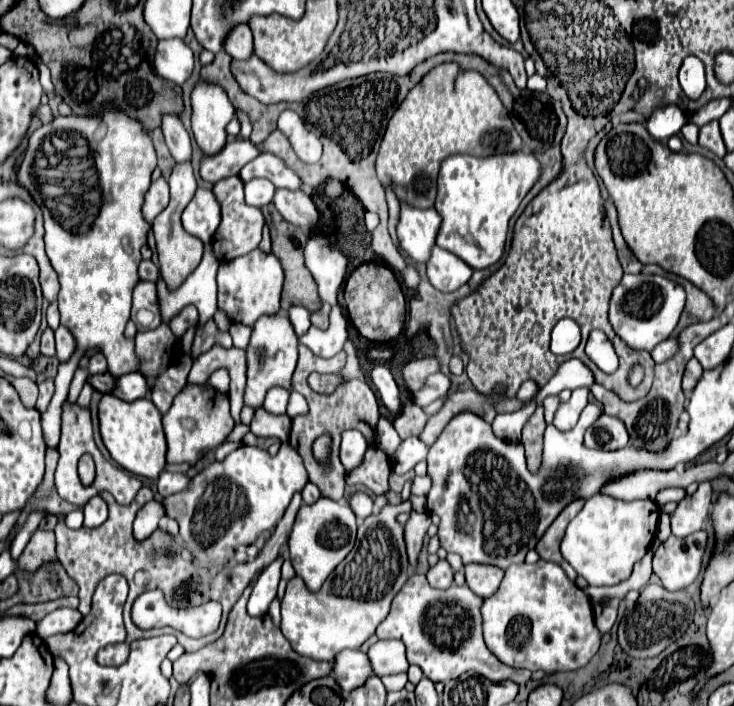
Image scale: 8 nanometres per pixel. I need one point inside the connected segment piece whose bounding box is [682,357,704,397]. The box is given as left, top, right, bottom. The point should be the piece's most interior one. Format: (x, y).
(693, 372)

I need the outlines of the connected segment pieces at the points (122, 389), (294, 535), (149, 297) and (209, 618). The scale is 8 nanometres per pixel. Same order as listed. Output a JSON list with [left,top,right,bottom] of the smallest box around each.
[[112,371,152,401],[288,497,356,591],[131,281,162,331],[178,601,222,637]]

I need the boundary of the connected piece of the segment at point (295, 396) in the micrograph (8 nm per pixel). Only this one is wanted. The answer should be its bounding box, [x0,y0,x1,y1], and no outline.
[288,393,308,417]

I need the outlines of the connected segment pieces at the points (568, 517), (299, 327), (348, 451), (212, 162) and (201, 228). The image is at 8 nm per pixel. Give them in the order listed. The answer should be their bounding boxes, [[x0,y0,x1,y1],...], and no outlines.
[[536,499,586,581],[288,307,310,337],[340,429,368,471],[200,141,262,183],[182,189,220,243]]

